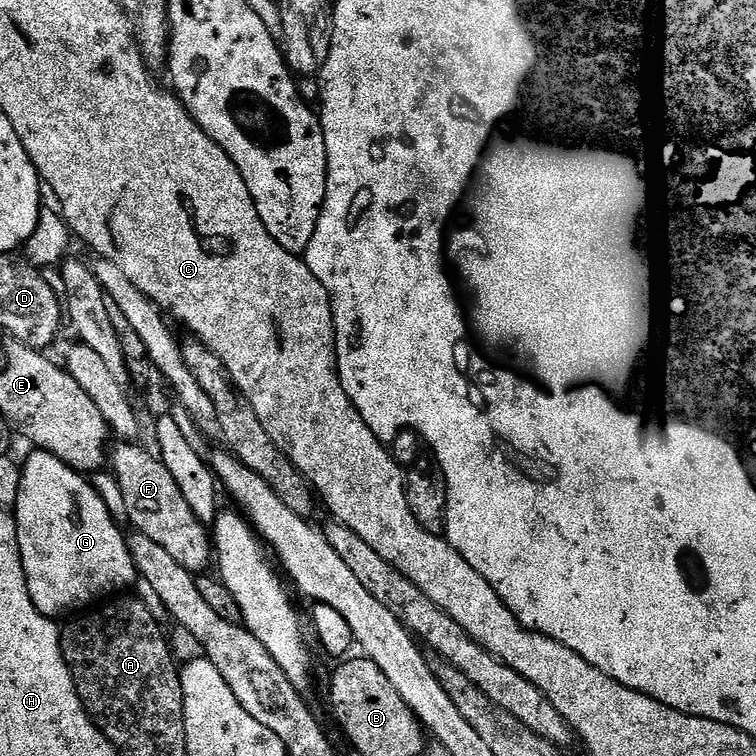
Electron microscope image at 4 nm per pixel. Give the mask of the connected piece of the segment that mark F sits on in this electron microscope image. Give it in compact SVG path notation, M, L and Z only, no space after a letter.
M120 442L110 452L110 468L116 471L116 484L120 487L120 496L124 499L124 508L128 511L128 520L135 531L146 534L178 566L188 572L200 574L210 564L210 549L213 547L209 529L195 517L185 495L174 482L173 475L167 470L155 451L147 452L136 442Z

